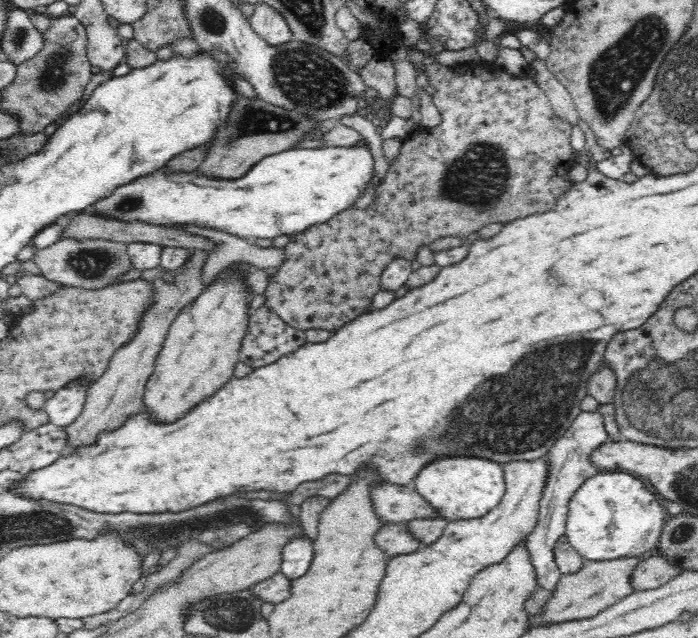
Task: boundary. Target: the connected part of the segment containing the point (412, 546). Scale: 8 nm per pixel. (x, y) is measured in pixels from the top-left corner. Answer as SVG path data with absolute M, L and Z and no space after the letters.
M388 523L378 534L376 534L375 544L378 545L390 558L399 555L407 555L416 552L421 544L420 539L416 539L407 524Z

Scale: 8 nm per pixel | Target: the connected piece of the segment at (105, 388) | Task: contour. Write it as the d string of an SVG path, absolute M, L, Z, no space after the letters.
M196 249L190 251L189 261L182 268L176 270L177 275L173 284L167 284L160 279L153 280L156 296L152 298L152 304L143 314L137 333L128 344L121 346L114 353L104 374L89 385L80 416L64 428L66 452L72 452L74 448L84 446L84 444L94 444L100 432L120 428L120 424L128 422L128 416L136 414L134 410L142 410L144 407L145 384L154 370L154 362L162 350L170 325L174 322L180 309L198 298L205 289L200 279L200 270L202 270L208 254Z

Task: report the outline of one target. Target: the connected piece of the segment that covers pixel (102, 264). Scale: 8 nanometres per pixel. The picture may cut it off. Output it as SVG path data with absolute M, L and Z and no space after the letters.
M62 238L52 246L36 250L32 260L44 278L86 290L101 289L120 283L121 278L134 269L131 267L127 243L97 238Z

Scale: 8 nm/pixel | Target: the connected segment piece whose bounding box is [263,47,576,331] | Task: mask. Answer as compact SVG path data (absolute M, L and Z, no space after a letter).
M412 47L410 51L410 61L416 70L423 68L430 77L430 86L436 89L432 94L434 104L442 115L442 124L434 128L424 128L419 133L408 136L403 140L403 145L399 156L390 161L390 167L386 170L385 176L375 188L375 197L370 205L364 209L353 209L352 212L339 213L334 215L328 222L315 224L303 233L296 233L289 236L289 241L285 245L284 264L278 267L278 271L268 280L268 287L265 290L266 302L264 307L276 313L286 324L292 325L300 330L310 330L310 328L322 328L322 330L337 330L348 321L354 320L361 314L368 313L368 306L379 290L380 275L384 272L387 264L397 258L406 259L410 262L416 259L418 249L421 246L428 246L435 240L446 236L456 236L464 239L472 233L477 233L487 224L500 223L503 226L513 220L527 217L536 213L543 213L552 210L558 202L558 199L567 193L572 187L573 182L566 172L576 164L574 149L571 146L571 132L573 124L563 121L553 111L550 100L544 95L544 92L535 84L535 80L530 78L516 78L506 71L489 70L483 67L479 62L478 66L465 66L448 68L435 62L436 54L431 51L427 54L416 52Z

